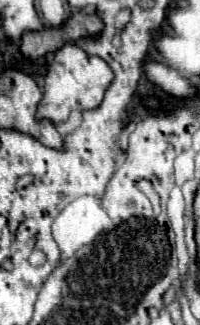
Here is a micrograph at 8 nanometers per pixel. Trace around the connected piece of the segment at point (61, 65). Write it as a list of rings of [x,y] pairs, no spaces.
[[[65,43],[55,53],[53,63],[49,65],[49,71],[45,77],[45,87],[43,87],[43,99],[37,105],[39,117],[47,117],[53,123],[61,123],[61,121],[67,121],[69,113],[75,109],[77,111],[95,109],[95,105],[99,105],[99,101],[103,101],[103,93],[105,93],[107,85],[111,83],[111,77],[113,77],[113,71],[101,57],[85,53],[75,43]]]

